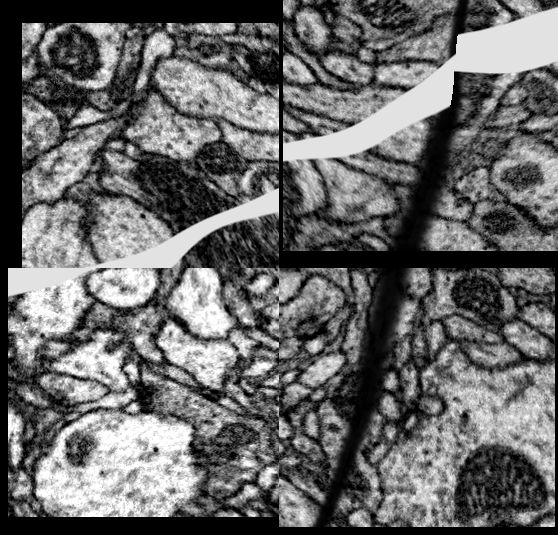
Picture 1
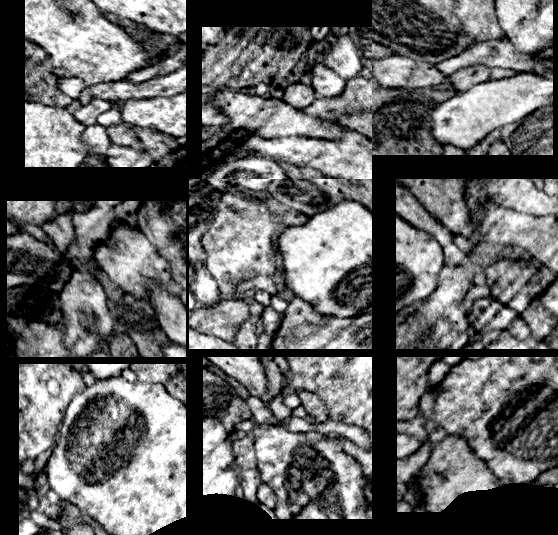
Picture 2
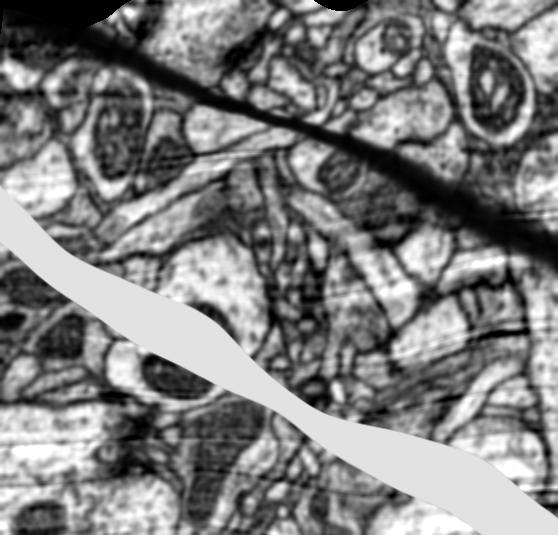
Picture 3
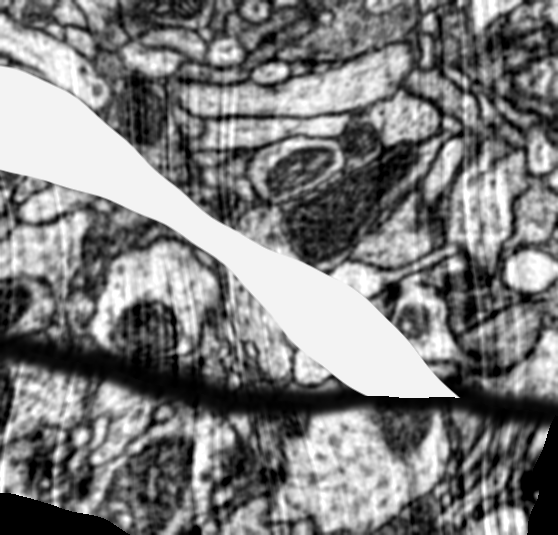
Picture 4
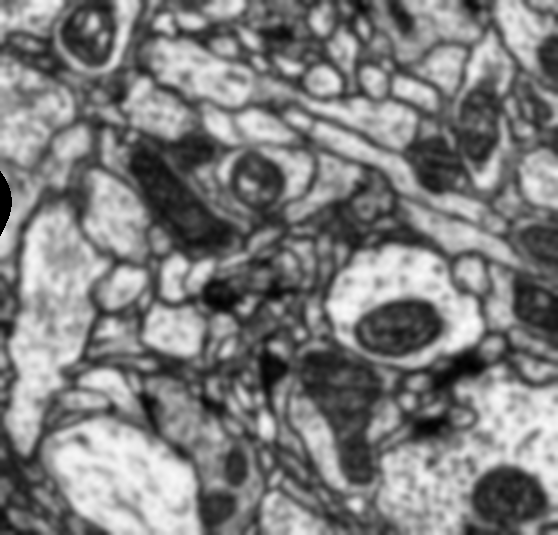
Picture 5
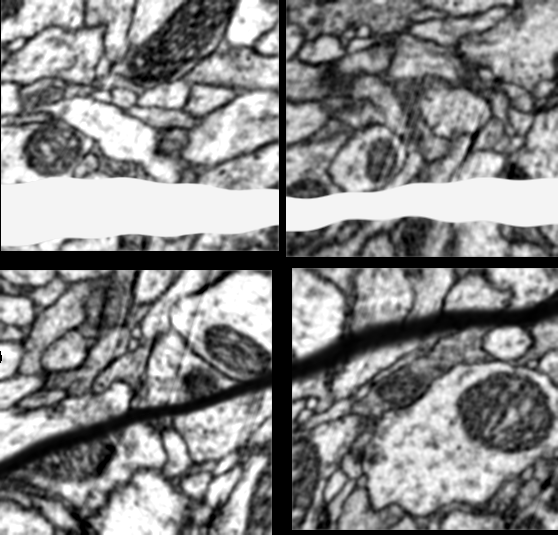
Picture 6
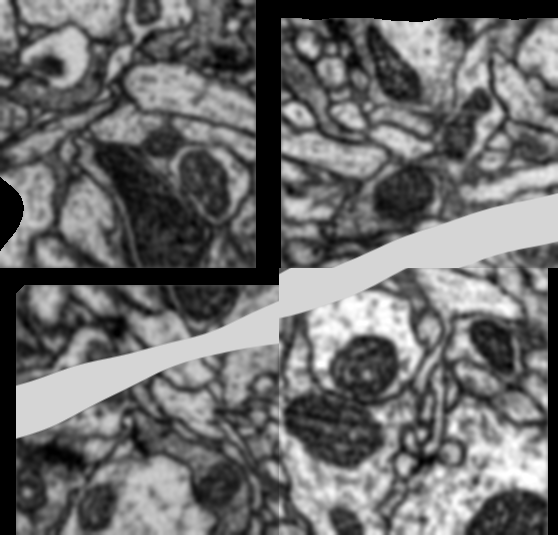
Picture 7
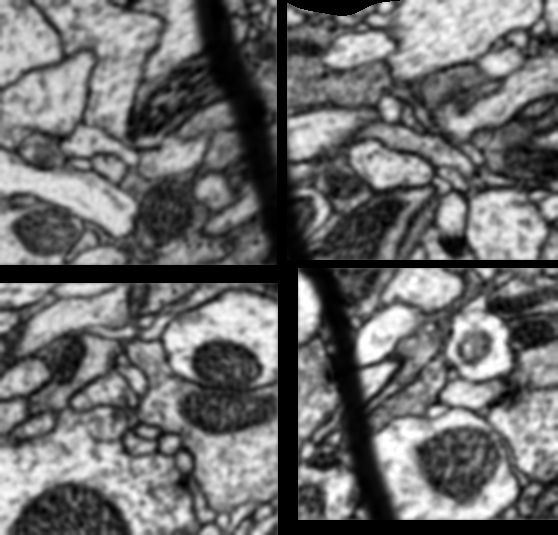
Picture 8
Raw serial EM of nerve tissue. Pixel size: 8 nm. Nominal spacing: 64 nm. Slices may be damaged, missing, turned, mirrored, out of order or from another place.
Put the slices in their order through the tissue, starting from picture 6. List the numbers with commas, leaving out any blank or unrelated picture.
6, 2, 8, 4, 7, 1, 5, 3

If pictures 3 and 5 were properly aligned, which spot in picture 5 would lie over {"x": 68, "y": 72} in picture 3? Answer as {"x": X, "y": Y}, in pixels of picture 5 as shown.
{"x": 542, "y": 98}

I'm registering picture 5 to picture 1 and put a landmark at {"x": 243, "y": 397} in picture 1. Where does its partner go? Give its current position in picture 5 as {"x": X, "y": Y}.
{"x": 227, "y": 398}

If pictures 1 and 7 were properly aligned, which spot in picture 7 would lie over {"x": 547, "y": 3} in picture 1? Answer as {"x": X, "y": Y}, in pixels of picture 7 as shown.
{"x": 537, "y": 99}

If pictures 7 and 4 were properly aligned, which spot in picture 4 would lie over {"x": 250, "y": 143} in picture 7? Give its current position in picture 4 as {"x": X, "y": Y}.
{"x": 265, "y": 124}

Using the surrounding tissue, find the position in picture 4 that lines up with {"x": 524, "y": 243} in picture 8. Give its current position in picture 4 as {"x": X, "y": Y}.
{"x": 502, "y": 203}

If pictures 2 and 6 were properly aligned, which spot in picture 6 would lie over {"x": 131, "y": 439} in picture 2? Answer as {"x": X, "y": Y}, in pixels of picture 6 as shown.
{"x": 482, "y": 414}

